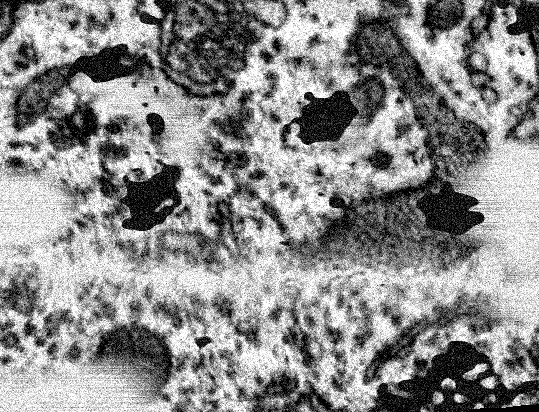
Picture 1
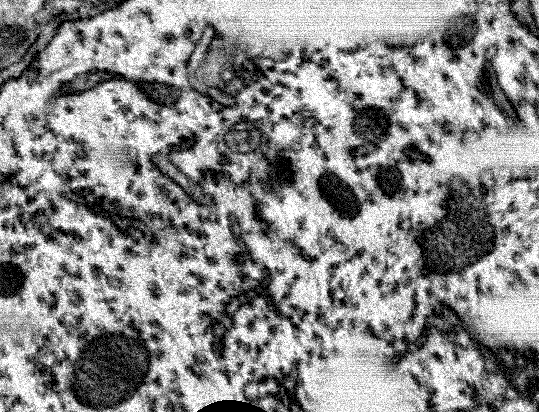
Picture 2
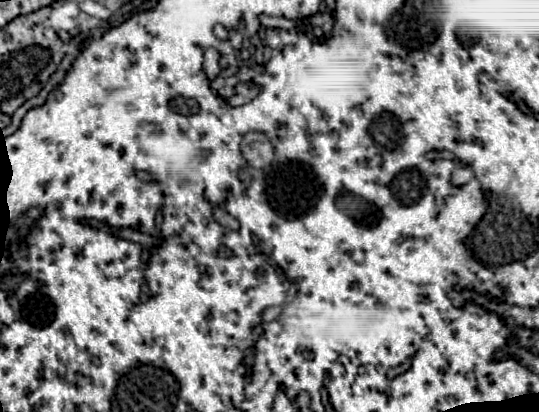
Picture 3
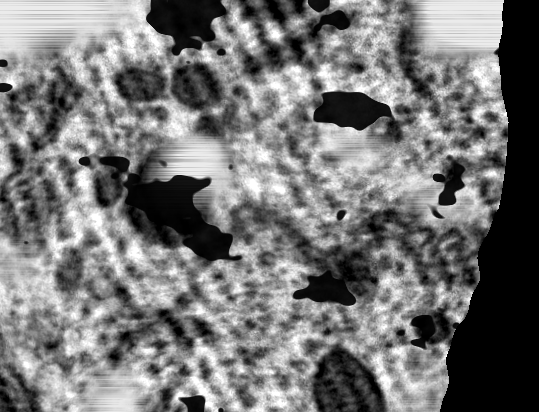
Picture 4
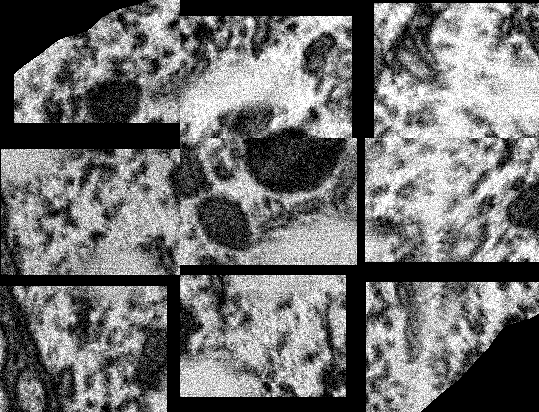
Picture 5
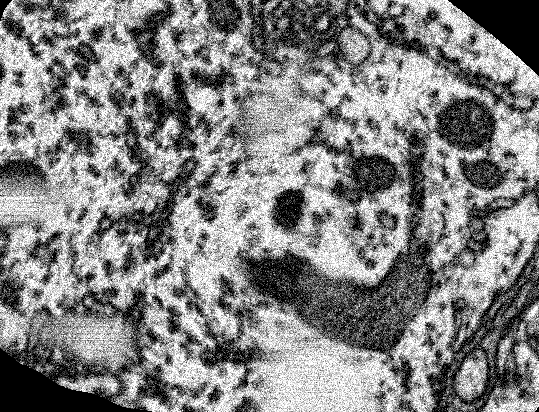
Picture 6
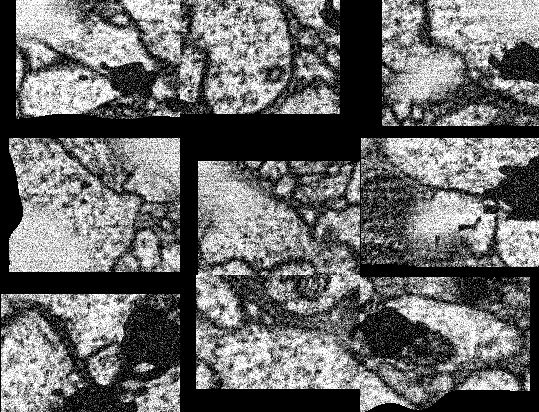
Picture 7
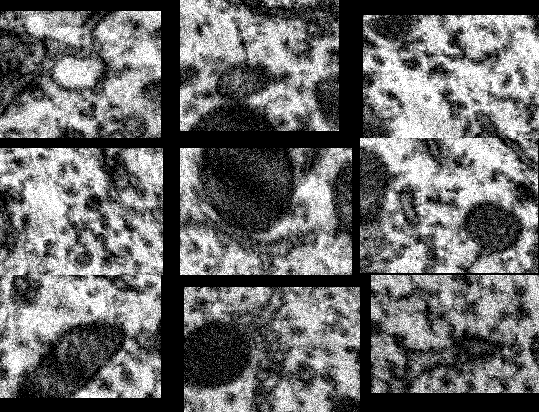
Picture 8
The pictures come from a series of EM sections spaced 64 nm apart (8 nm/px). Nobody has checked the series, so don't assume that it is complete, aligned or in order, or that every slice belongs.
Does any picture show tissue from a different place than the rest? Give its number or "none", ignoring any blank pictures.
7

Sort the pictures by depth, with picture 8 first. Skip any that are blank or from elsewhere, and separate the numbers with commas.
8, 5, 4, 3, 2, 6, 1

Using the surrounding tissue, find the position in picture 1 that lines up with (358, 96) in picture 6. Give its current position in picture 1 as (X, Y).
(302, 52)

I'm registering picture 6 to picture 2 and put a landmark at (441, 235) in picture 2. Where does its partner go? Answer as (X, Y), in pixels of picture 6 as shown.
(358, 311)

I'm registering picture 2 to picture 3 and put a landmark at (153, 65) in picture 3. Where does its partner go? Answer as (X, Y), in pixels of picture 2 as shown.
(143, 54)

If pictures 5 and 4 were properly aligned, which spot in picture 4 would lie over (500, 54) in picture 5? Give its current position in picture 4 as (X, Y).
(174, 395)

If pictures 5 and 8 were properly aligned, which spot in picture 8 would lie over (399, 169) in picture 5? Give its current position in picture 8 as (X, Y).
(216, 266)

